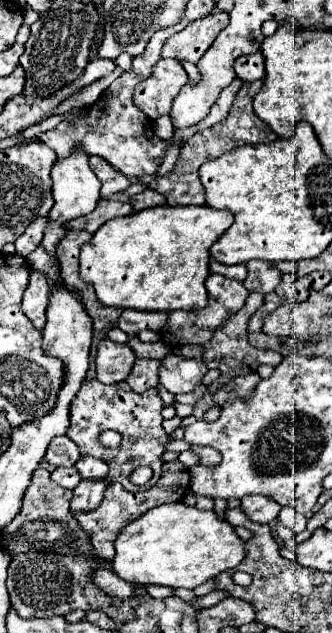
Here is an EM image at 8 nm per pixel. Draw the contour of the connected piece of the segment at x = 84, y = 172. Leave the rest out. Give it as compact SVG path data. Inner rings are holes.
M73 148L71 156L67 158L59 158L51 170L51 178L53 178L53 198L55 198L55 206L51 208L49 212L49 226L47 226L47 232L43 236L43 246L55 254L55 244L59 238L63 238L63 222L71 220L71 218L77 218L77 216L85 216L89 214L97 200L99 200L99 180L97 176L91 172L89 168L89 154L83 150L83 148Z

